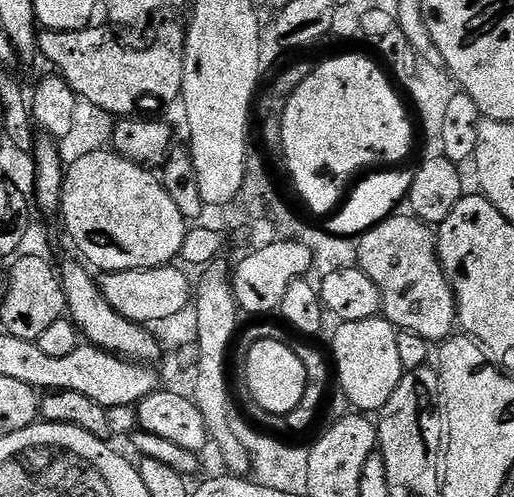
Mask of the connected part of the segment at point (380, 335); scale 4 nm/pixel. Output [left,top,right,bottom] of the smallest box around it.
[330,316,405,414]

